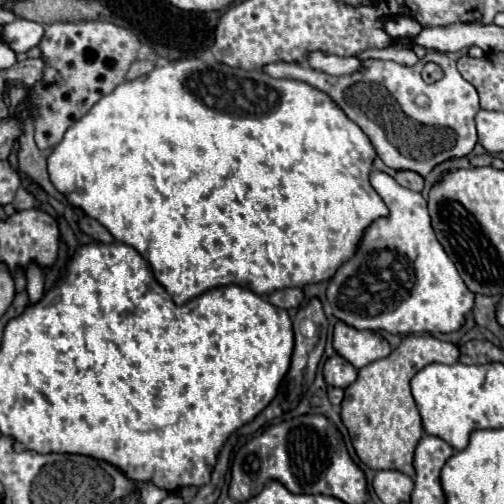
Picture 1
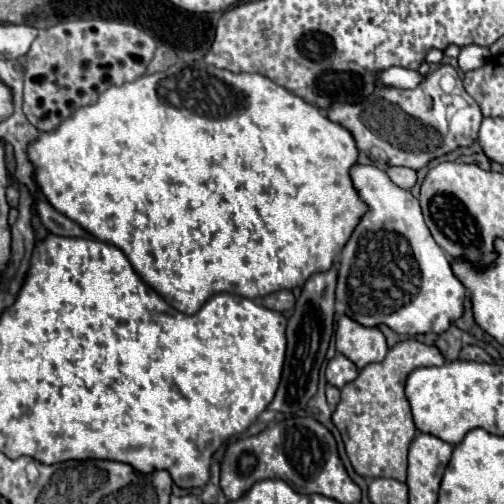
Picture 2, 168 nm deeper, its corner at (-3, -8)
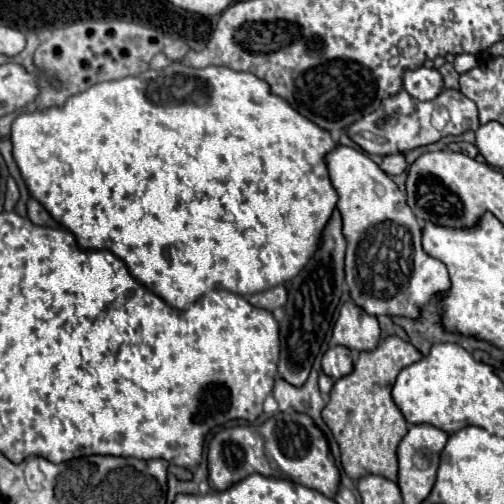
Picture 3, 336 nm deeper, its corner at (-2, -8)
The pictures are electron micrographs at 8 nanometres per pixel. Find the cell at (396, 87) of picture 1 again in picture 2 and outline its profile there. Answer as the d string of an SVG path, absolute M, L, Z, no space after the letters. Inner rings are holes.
M444 64L438 70L430 72L424 84L420 84L414 90L400 90L378 84L372 98L364 100L362 104L336 104L336 108L328 112L328 118L334 124L346 128L356 140L356 146L372 160L380 160L384 150L388 164L418 170L432 158L444 156L446 152L456 150L458 146L470 146L478 138L482 112L476 100L462 88L458 72L452 66ZM444 74L452 74L452 78L456 80L454 96L460 96L466 102L464 108L454 112L454 120L450 120L446 104L442 100L444 90L440 88L440 80Z

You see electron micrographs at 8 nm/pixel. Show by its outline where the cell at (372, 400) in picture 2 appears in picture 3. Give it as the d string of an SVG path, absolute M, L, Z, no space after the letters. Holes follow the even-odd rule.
M397 336L385 338L373 352L361 352L355 362L355 370L335 382L331 390L331 400L323 408L323 420L331 428L335 440L341 448L341 464L349 478L359 480L369 474L379 474L397 482L399 462L397 446L409 430L401 410L391 398L397 374L419 362L423 354L411 344Z

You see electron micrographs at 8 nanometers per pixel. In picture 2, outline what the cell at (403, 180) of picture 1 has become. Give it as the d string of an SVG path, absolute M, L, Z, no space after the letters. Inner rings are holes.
M388 166L386 174L388 174L388 178L390 178L396 186L400 186L400 188L404 188L404 190L410 190L410 188L416 184L416 172L414 172L412 168Z

